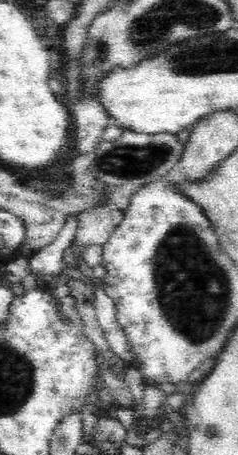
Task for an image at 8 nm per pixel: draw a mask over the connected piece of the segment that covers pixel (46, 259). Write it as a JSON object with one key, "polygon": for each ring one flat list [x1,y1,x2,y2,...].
{"polygon":[[77,212,72,213,67,218,64,228,53,243,43,247,35,255,29,257,30,271,37,277,57,277,63,273,63,267,67,267,63,260,63,251,70,247,74,241,74,229,77,228,78,214]]}

